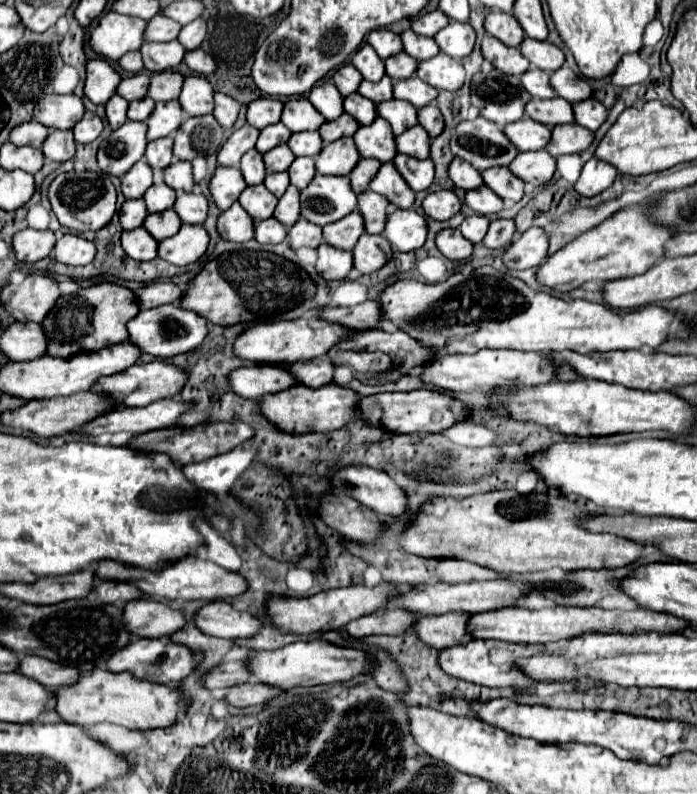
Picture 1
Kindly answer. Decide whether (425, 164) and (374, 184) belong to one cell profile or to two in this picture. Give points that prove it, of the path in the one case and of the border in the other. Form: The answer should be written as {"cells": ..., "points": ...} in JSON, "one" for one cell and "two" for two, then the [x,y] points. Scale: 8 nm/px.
{"cells":"two","points":[[391,162],[400,173],[400,176],[403,177],[405,183],[416,192]]}

